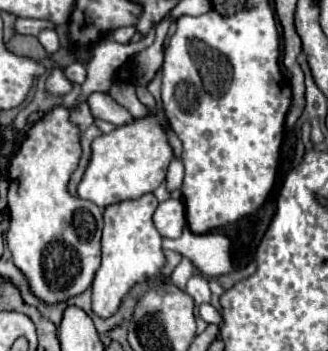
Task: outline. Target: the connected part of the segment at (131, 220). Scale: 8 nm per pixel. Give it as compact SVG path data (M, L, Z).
M146 193L138 199L118 201L106 207L102 229L102 263L92 283L92 309L100 317L110 317L134 283L152 277L164 265L162 237L152 223L152 213L156 207L158 199L154 193Z

